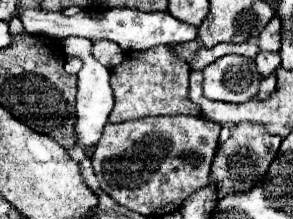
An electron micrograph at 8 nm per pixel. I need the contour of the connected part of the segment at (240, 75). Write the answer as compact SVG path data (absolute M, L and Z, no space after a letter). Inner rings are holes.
M222 56L204 70L204 96L222 102L248 102L260 84L254 60L246 56Z

